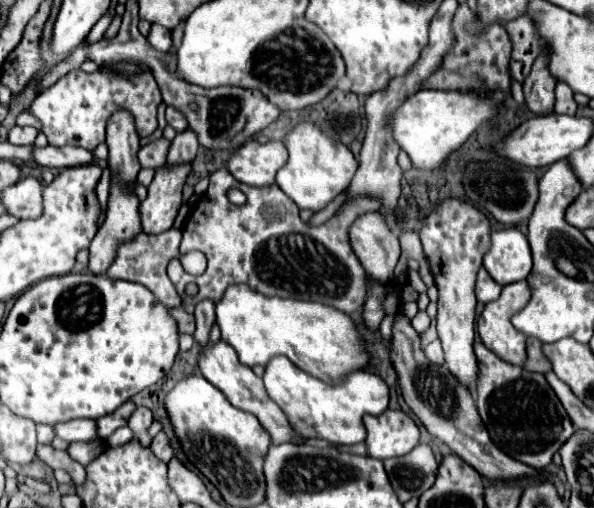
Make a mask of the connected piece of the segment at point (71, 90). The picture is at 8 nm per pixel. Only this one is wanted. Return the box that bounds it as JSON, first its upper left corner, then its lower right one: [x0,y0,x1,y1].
[30,66,162,150]

